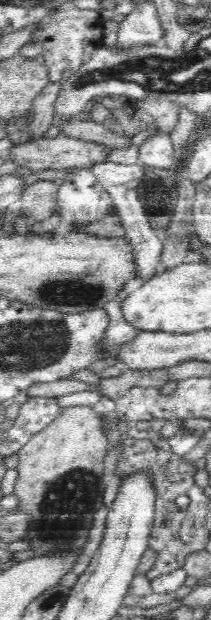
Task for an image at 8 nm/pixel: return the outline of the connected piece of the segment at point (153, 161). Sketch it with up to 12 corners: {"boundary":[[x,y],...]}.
{"boundary":[[167,132],[147,138],[138,149],[145,166],[169,169],[174,149]]}

